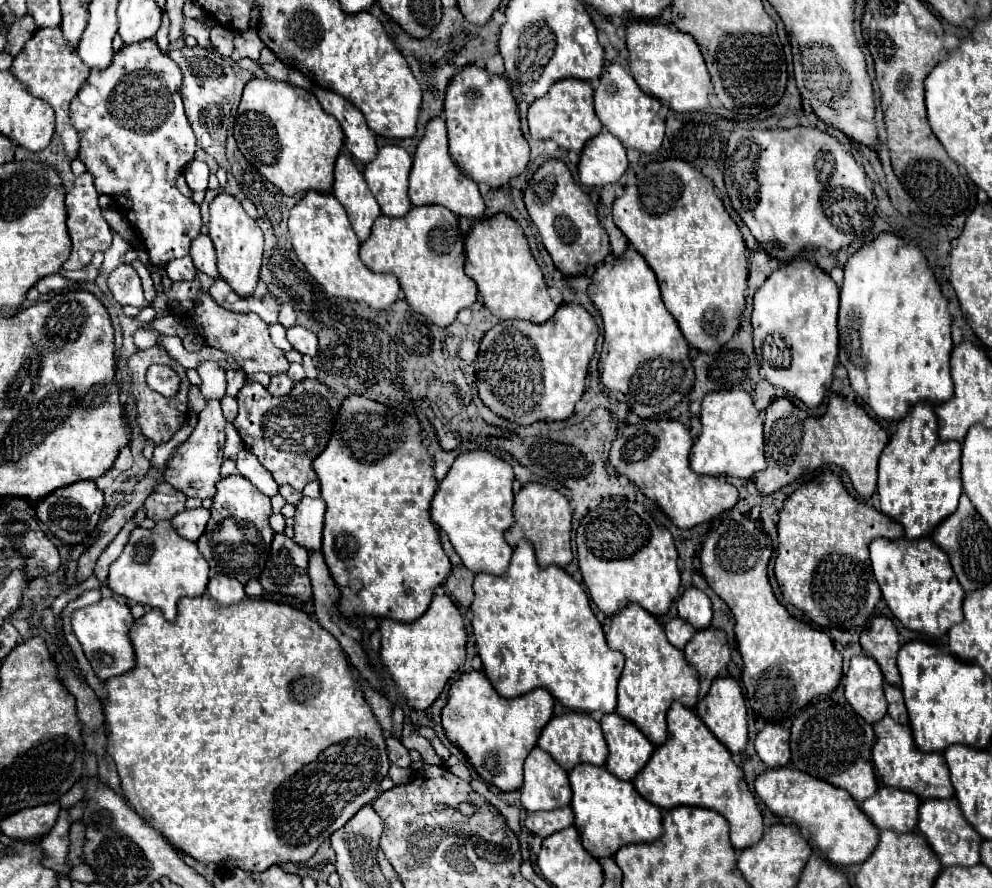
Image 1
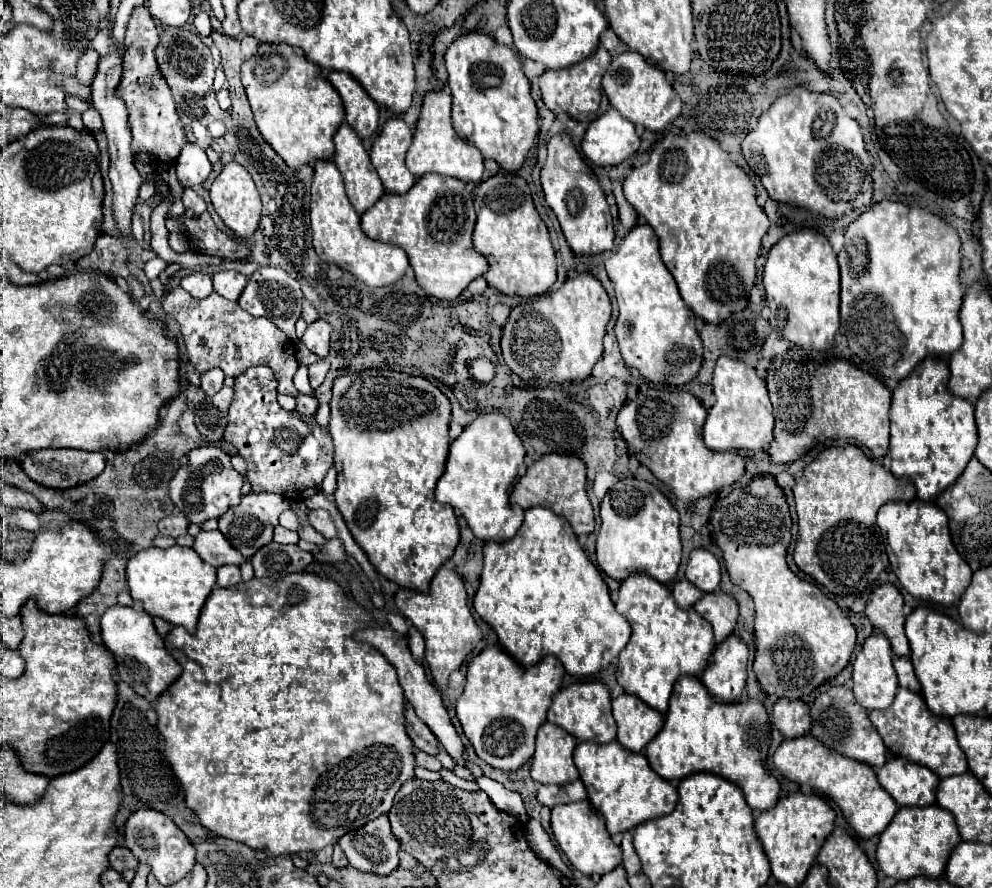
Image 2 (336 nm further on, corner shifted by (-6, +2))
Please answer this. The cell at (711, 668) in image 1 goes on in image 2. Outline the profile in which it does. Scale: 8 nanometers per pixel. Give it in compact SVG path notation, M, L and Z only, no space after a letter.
M716 590L714 594L704 594L694 610L712 624L714 628L714 640L722 642L726 640L726 636L730 636L734 632L736 626L736 618L738 618L738 604L732 596L724 594L722 590Z

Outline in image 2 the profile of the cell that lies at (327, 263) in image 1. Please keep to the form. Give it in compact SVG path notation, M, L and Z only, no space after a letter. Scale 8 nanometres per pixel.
M318 162L314 166L314 180L310 192L310 228L314 238L314 250L320 256L320 260L336 264L338 268L354 274L360 282L364 282L370 288L390 286L404 276L404 272L408 270L406 252L402 252L398 246L366 238L366 234L360 228L360 218L352 210L352 204L344 192L344 182L334 162Z

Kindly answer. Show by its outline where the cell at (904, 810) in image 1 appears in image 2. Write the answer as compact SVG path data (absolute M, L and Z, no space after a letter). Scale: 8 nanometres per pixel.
M892 758L882 770L876 770L876 776L898 806L932 806L936 802L940 778L920 764L906 758Z

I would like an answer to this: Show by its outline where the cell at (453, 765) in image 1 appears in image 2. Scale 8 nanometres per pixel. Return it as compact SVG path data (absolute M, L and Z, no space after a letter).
M486 776L476 778L476 784L480 786L480 790L484 790L484 792L488 794L488 798L492 800L492 804L494 804L498 810L504 810L504 812L518 812L516 818L520 818L522 822L526 822L528 816L526 816L522 798L520 798L516 792L506 790L500 782L494 782L492 778L486 778Z

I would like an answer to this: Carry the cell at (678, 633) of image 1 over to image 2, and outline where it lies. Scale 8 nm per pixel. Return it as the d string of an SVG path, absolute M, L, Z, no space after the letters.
M676 582L674 588L672 588L672 594L674 594L674 600L676 604L682 608L682 610L690 610L700 598L702 598L702 592L694 586L690 586L690 582Z

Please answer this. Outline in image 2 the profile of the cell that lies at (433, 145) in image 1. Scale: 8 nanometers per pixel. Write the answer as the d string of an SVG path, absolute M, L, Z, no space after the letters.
M448 86L438 92L428 92L424 96L420 120L416 124L416 134L406 154L406 166L416 178L422 178L424 174L442 174L442 176L458 178L462 182L480 184L484 174L484 158L474 144L462 140L454 132L450 122L450 106L452 106L452 94Z

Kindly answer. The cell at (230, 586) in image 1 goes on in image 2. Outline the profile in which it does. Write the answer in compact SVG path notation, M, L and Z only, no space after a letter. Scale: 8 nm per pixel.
M222 566L222 568L218 568L218 586L228 588L228 586L238 584L240 580L242 578L240 578L240 568L238 566Z

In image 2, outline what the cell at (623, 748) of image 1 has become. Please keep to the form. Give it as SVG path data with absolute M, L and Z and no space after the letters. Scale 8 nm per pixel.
M632 694L614 698L612 714L618 724L618 742L630 752L644 752L664 724L656 710Z

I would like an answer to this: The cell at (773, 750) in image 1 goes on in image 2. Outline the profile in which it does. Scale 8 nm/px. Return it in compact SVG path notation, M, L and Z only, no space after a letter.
M780 698L772 708L772 718L784 738L800 738L810 732L810 712L802 700Z

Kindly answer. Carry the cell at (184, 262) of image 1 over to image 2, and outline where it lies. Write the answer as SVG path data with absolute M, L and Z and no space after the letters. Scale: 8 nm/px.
M190 272L180 280L180 286L190 292L194 298L206 298L214 288L212 288L212 278L204 272Z

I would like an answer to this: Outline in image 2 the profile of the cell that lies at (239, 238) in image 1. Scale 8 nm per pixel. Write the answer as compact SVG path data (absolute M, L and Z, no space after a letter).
M230 162L222 168L220 176L212 182L212 188L210 188L210 200L212 200L212 206L216 210L216 214L222 218L222 222L244 242L248 242L254 232L258 230L258 222L260 222L260 196L258 196L258 190L248 174L248 170L236 162Z

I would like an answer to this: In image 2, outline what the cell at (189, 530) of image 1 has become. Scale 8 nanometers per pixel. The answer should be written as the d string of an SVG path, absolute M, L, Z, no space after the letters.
M200 530L196 536L194 536L194 546L192 546L198 556L220 568L224 564L242 564L244 558L226 542L226 538L222 536L220 530Z

